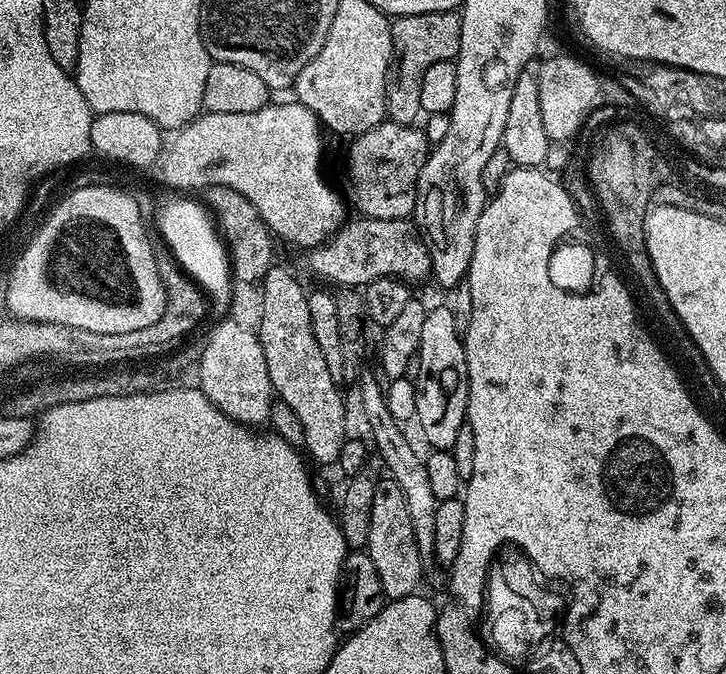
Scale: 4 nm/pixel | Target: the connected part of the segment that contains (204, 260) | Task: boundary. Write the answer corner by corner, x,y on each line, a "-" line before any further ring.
172,194
169,200
161,202
160,209
156,212
156,224
164,235
163,243
172,252
174,259
207,296
211,311
224,312
232,304
232,284
234,285
228,250
220,239
209,209
199,199
192,199
196,198

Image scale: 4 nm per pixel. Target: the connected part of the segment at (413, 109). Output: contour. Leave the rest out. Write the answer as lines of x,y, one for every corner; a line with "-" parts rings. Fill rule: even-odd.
431,12
430,14
410,14
398,16
392,25
392,63
386,86
387,119
393,124
417,123
420,110
420,83
422,74
429,66
443,60
455,61
462,42
462,22
460,12

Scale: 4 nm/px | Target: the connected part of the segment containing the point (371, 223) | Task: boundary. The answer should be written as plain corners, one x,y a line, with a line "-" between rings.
355,218
356,220
349,219
338,229
335,234
325,242
320,244
316,248
307,249
306,255
308,256
304,260
304,264
317,276
320,280
325,280
328,284
336,284
335,286
343,286
346,288
359,289
361,286
374,282
378,278
383,276
390,276
393,280
403,280
405,282
413,282
412,280
428,280
432,275
432,259
428,253
428,248
424,244
421,233
418,231
417,225
413,223
411,219
407,220
369,220
367,218

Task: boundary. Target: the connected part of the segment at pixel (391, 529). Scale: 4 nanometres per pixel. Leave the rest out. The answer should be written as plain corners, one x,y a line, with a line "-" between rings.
380,478
374,490
373,513
370,517
370,532
366,547
374,570
382,581
382,590
388,600
397,600
413,595
420,584
420,575
426,566
420,561
418,542
414,542
414,526
410,526
410,513
406,511
406,498
398,487
398,482
390,478

